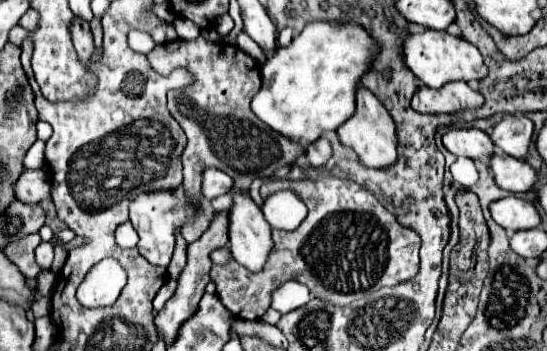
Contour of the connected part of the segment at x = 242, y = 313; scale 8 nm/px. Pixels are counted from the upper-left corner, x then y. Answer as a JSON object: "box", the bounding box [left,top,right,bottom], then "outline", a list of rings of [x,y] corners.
{"box":[210,176,420,320],"outline":[[[320,176],[318,180],[278,180],[268,178],[262,188],[260,196],[266,200],[270,194],[278,190],[292,190],[298,194],[298,198],[308,206],[308,216],[304,218],[302,226],[296,230],[272,230],[274,248],[260,272],[250,272],[244,266],[240,266],[236,260],[230,260],[222,266],[212,266],[210,278],[216,284],[216,294],[220,296],[222,304],[242,320],[260,320],[260,316],[270,306],[270,292],[280,286],[286,280],[298,280],[310,288],[310,292],[324,300],[332,302],[334,306],[348,306],[354,300],[360,300],[382,286],[396,286],[400,282],[406,282],[416,276],[418,272],[418,250],[420,250],[420,238],[410,228],[404,228],[396,222],[396,218],[362,186],[348,178],[336,178],[336,176]]]}

